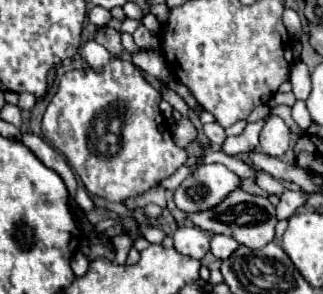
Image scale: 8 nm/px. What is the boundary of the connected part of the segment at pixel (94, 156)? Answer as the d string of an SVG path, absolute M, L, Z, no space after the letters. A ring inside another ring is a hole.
M112 58L100 72L92 68L84 68L84 70L66 72L62 76L58 92L44 112L42 132L50 140L50 144L66 156L68 164L80 176L80 180L84 182L86 190L92 196L110 202L122 202L128 196L144 194L154 184L160 184L162 180L172 176L188 158L186 150L174 144L168 128L162 134L160 132L162 122L156 124L156 118L162 120L158 108L160 100L162 100L160 92L144 80L140 68L136 68L130 60Z

